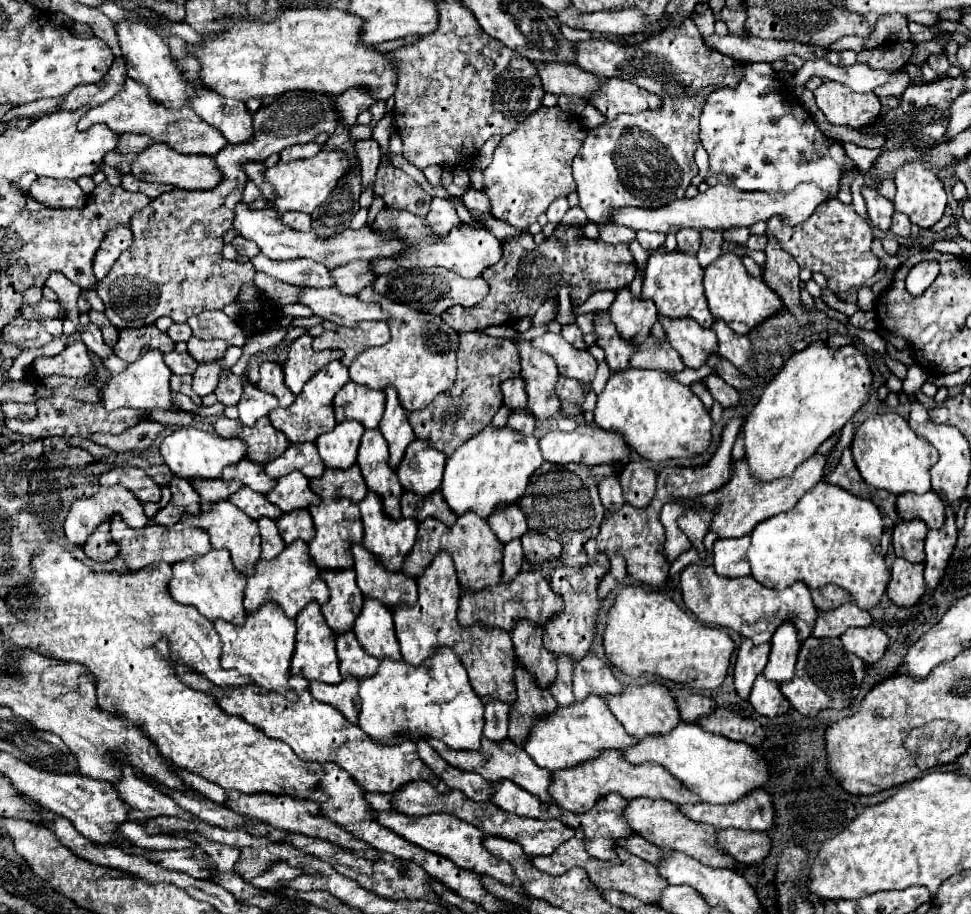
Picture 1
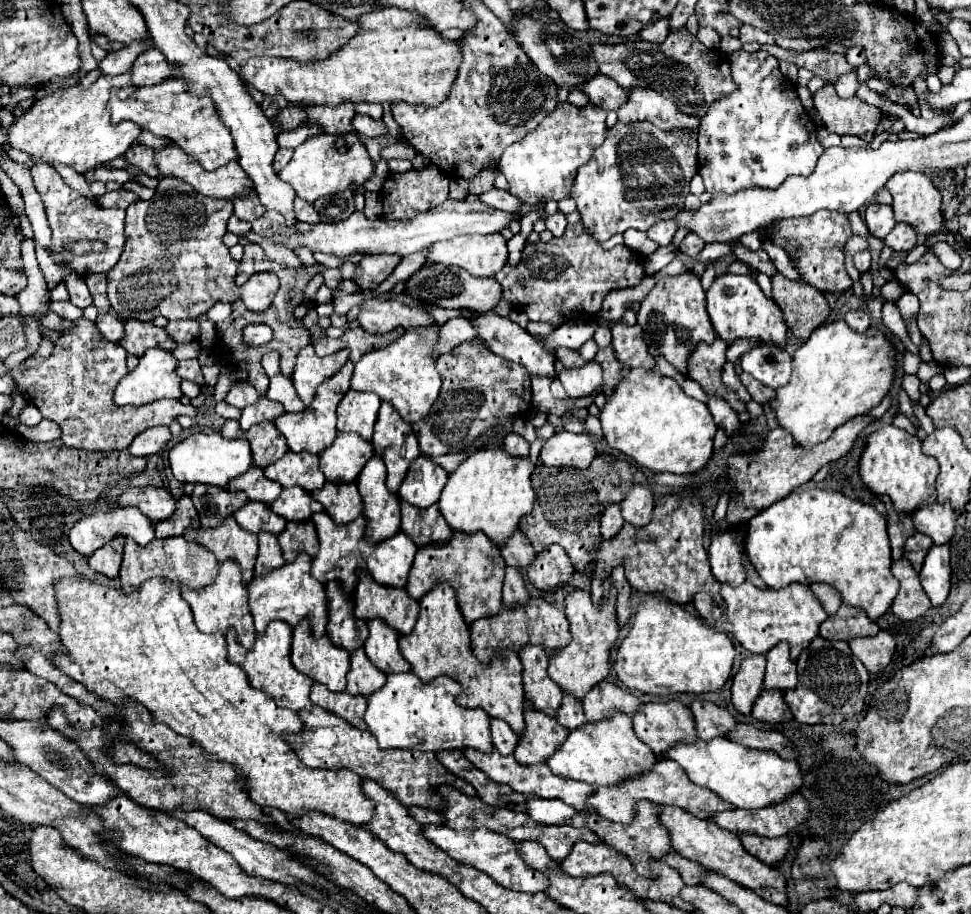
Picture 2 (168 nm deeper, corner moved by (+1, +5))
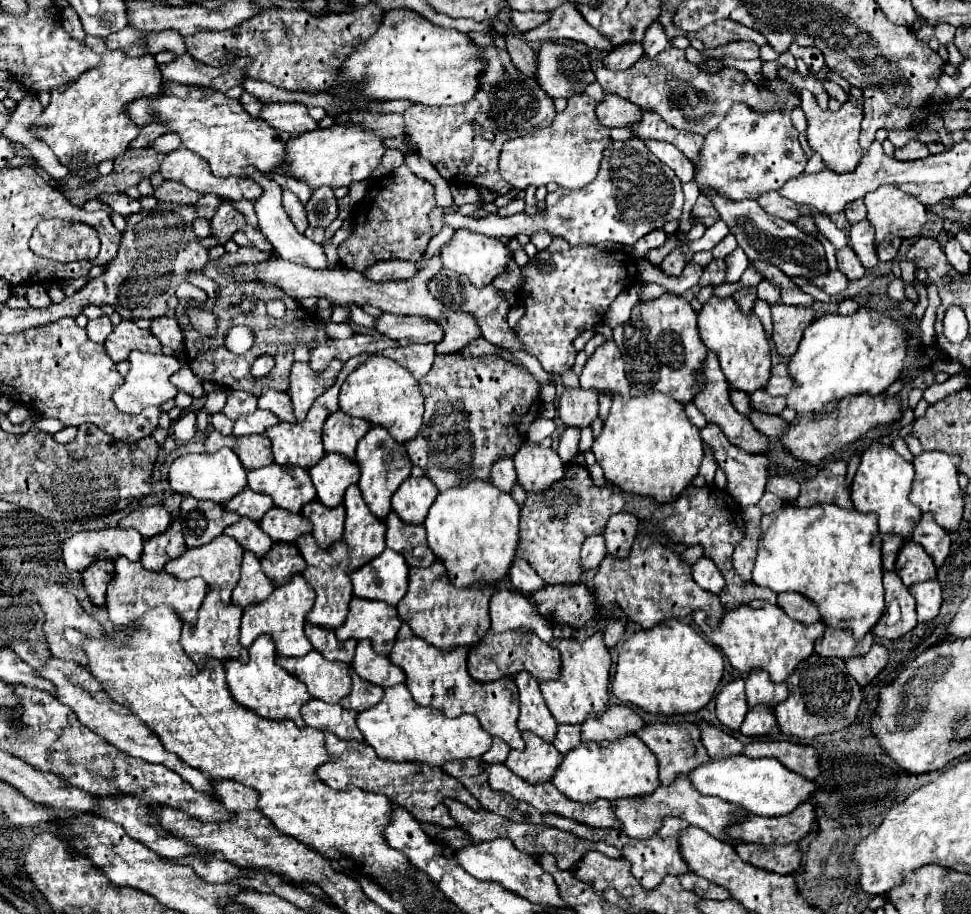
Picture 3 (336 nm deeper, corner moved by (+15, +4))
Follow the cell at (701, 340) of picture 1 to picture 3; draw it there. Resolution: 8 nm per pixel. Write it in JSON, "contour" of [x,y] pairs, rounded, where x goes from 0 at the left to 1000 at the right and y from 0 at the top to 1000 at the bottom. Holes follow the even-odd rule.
{"contour":[[[729,385],[723,403],[721,403],[721,411],[723,411],[723,422],[721,422],[721,429],[717,431],[715,435],[715,442],[717,446],[727,455],[729,462],[733,464],[739,464],[744,468],[744,473],[750,477],[750,481],[764,490],[766,495],[770,497],[783,497],[791,490],[791,479],[787,475],[783,475],[770,460],[770,455],[762,453],[760,449],[756,449],[756,444],[752,442],[752,433],[750,433],[750,418],[748,418],[748,411],[744,409],[742,405],[742,398],[737,394],[737,387],[735,385]]]}

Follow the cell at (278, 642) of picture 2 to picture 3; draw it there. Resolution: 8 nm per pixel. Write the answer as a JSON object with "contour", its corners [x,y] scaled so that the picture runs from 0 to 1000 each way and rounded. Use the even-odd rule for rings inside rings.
{"contour":[[[272,694],[264,698],[262,705],[257,707],[257,722],[253,726],[249,726],[247,722],[231,722],[237,759],[245,770],[262,777],[270,786],[278,788],[299,786],[307,794],[313,794],[313,788],[309,783],[309,772],[319,764],[317,755],[313,753],[313,748],[309,748],[309,744],[297,740],[297,735],[292,735],[292,731],[284,726],[282,718],[284,718],[284,707],[280,702],[280,696]]]}

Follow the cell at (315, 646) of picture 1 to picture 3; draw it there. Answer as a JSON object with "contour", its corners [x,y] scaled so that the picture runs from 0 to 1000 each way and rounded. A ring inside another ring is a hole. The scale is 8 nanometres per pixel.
{"contour":[[[319,711],[317,716],[307,718],[307,720],[284,718],[284,724],[295,735],[311,744],[317,751],[317,757],[321,764],[336,766],[336,768],[348,768],[360,757],[358,726],[338,724],[325,711]]]}

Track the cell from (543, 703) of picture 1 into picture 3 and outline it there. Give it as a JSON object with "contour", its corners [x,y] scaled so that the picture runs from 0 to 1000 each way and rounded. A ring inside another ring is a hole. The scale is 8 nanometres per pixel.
{"contour":[[[538,801],[538,810],[540,810],[542,818],[525,821],[525,825],[519,834],[521,840],[525,840],[536,851],[540,851],[548,858],[564,856],[568,851],[571,842],[575,840],[579,825],[573,823],[573,818],[568,814],[564,814],[562,810],[556,810],[548,801]]]}

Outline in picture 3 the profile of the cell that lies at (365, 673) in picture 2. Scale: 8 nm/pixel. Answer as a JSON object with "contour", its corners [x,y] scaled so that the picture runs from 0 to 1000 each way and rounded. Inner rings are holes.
{"contour":[[[360,729],[360,742],[363,742],[363,757],[358,759],[358,766],[363,777],[371,779],[375,775],[381,775],[393,764],[393,753],[387,748],[379,748],[377,744],[371,744],[371,740],[363,735],[363,729]]]}

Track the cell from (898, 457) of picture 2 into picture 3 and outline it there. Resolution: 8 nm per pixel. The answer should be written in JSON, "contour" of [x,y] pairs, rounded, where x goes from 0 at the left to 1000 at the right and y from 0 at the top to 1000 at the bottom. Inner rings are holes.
{"contour":[[[902,481],[890,492],[890,497],[886,501],[886,510],[884,510],[880,527],[877,527],[880,556],[886,560],[900,560],[904,565],[906,582],[925,584],[931,591],[935,591],[941,573],[950,565],[950,558],[943,556],[935,545],[939,525],[941,525],[941,510],[937,505],[933,505],[927,497],[923,497],[919,488],[912,488]]]}

